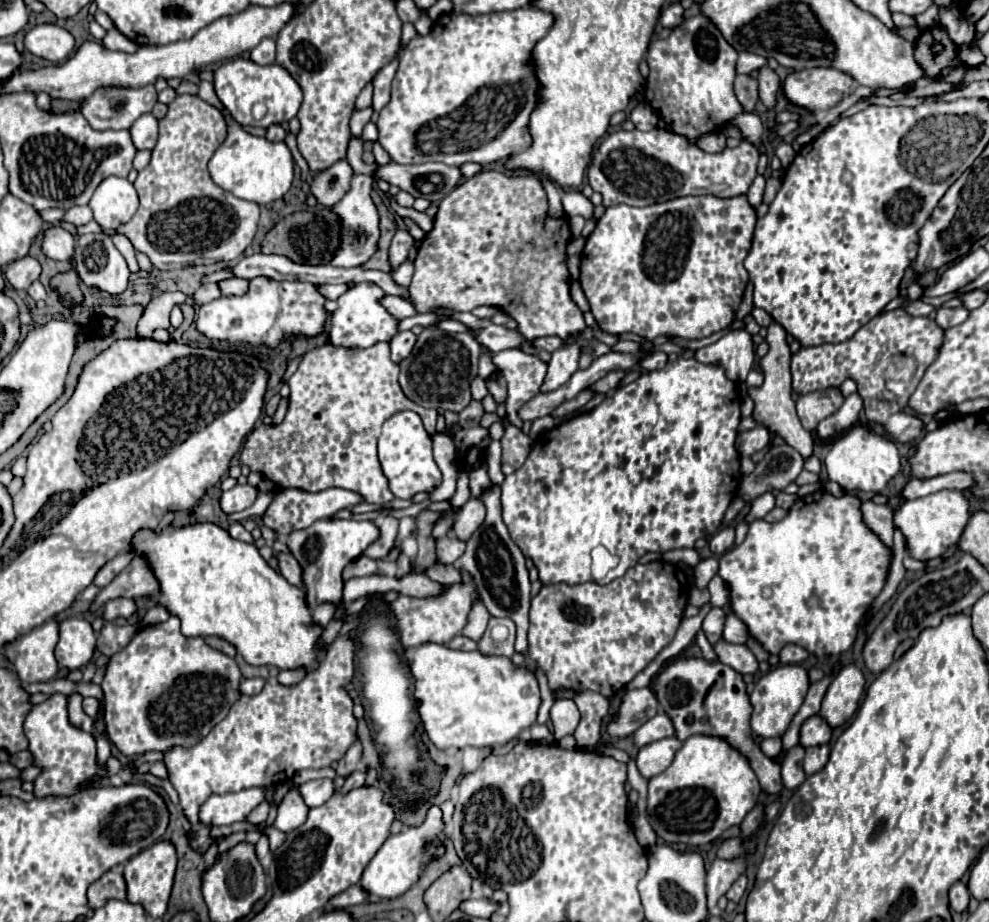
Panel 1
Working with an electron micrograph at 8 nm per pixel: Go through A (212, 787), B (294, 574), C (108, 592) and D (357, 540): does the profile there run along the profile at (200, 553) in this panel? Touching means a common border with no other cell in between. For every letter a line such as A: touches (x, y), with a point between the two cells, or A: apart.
A: touches (318, 664)
B: touches (288, 581)
C: touches (151, 570)
D: touches (304, 599)

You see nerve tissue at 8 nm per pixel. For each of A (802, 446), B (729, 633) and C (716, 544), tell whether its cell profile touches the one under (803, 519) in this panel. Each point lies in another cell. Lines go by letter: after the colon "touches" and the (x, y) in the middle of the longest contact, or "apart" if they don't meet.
A: apart
B: touches (742, 623)
C: touches (726, 551)

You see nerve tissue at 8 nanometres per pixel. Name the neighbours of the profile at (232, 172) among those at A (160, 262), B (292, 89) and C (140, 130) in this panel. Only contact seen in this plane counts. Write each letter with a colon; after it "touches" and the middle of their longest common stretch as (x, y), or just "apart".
A: touches (216, 150)
B: touches (225, 107)
C: apart

